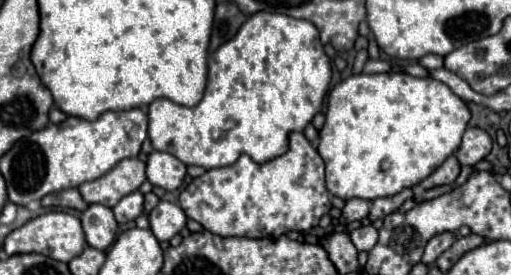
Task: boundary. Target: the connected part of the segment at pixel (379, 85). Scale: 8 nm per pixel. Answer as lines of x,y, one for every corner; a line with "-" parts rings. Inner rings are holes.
406,73
350,75
330,91
326,121
318,133
318,153
326,163
326,187
344,201
352,197
372,201
414,187
442,165
446,157
456,153
468,119
470,111
466,103
448,85
432,77
420,79

